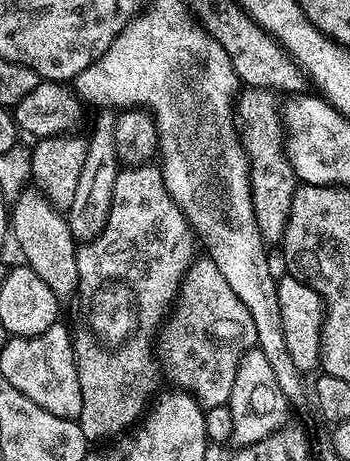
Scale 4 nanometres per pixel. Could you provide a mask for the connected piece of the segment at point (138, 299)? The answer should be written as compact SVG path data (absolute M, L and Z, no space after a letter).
M129 165L118 170L106 223L97 235L82 242L77 249L77 316L71 322L71 334L73 356L79 373L79 389L83 393L79 422L87 441L109 441L130 430L158 394L162 386L161 379L163 383L163 367L158 352L153 352L153 342L157 339L157 330L162 330L182 290L185 275L195 262L194 228L188 215L182 211L181 204L167 189L162 168L153 166Z

